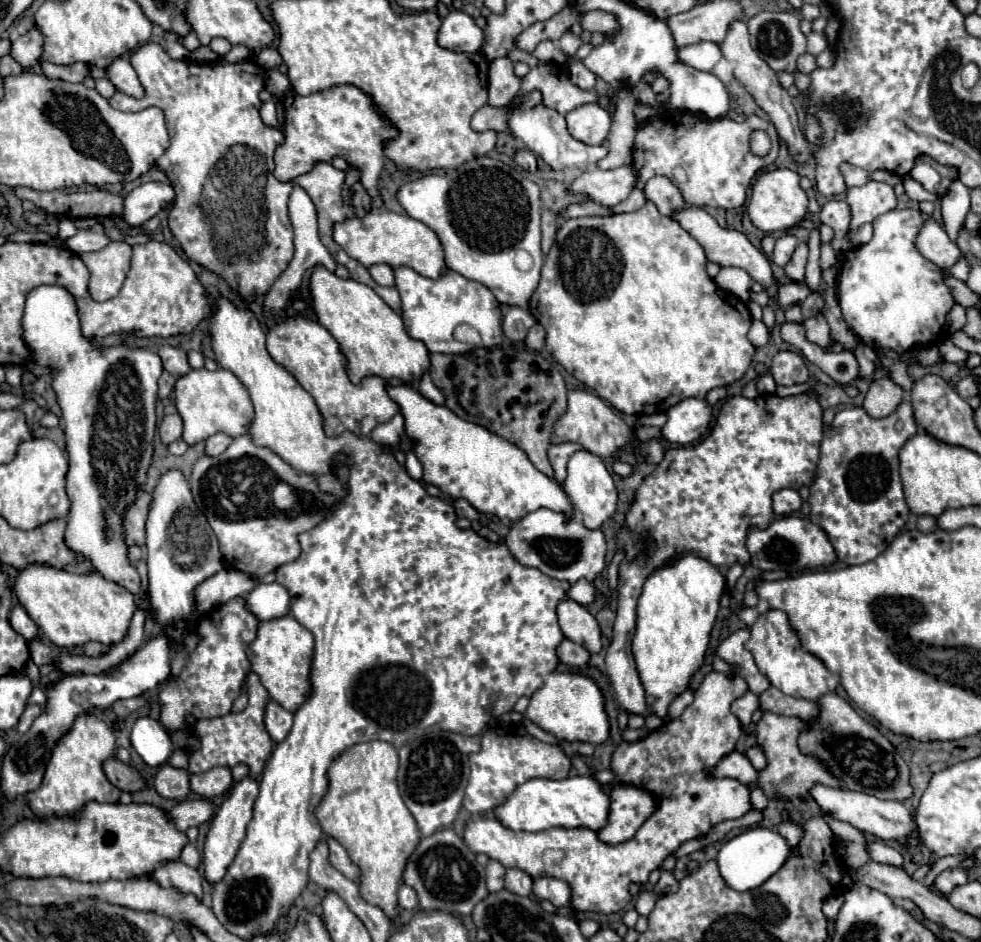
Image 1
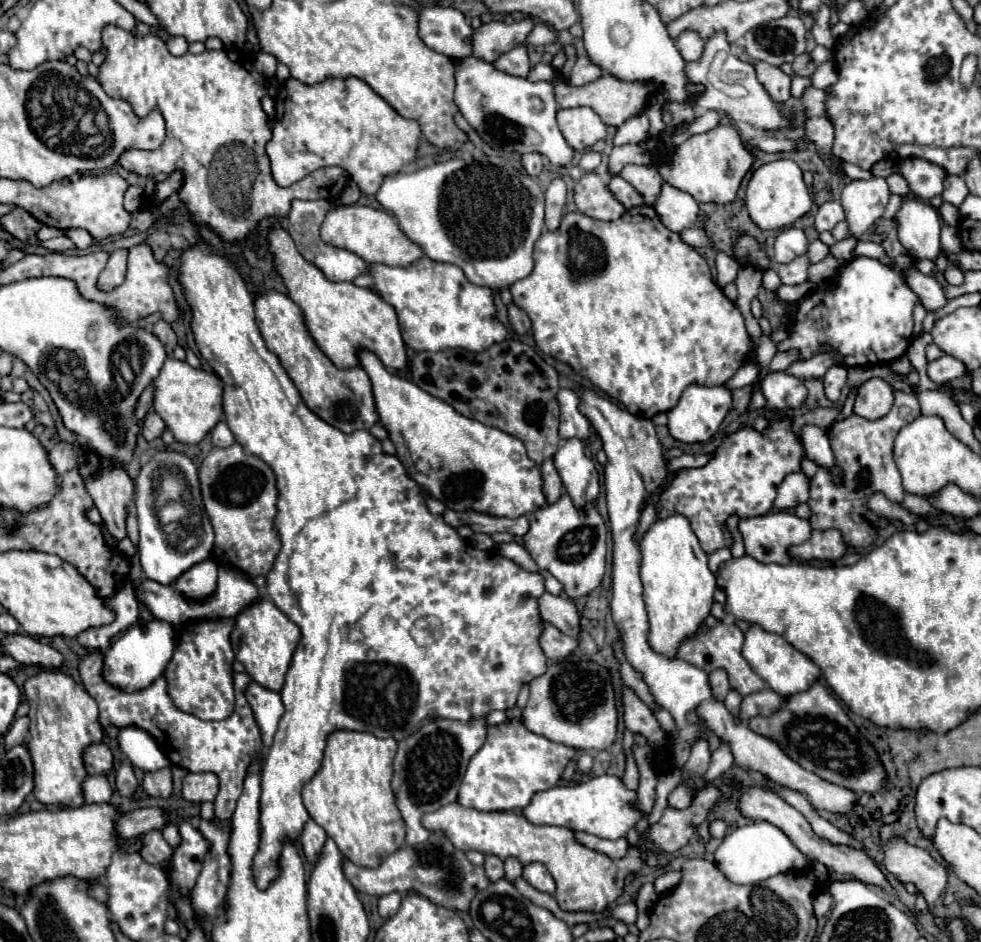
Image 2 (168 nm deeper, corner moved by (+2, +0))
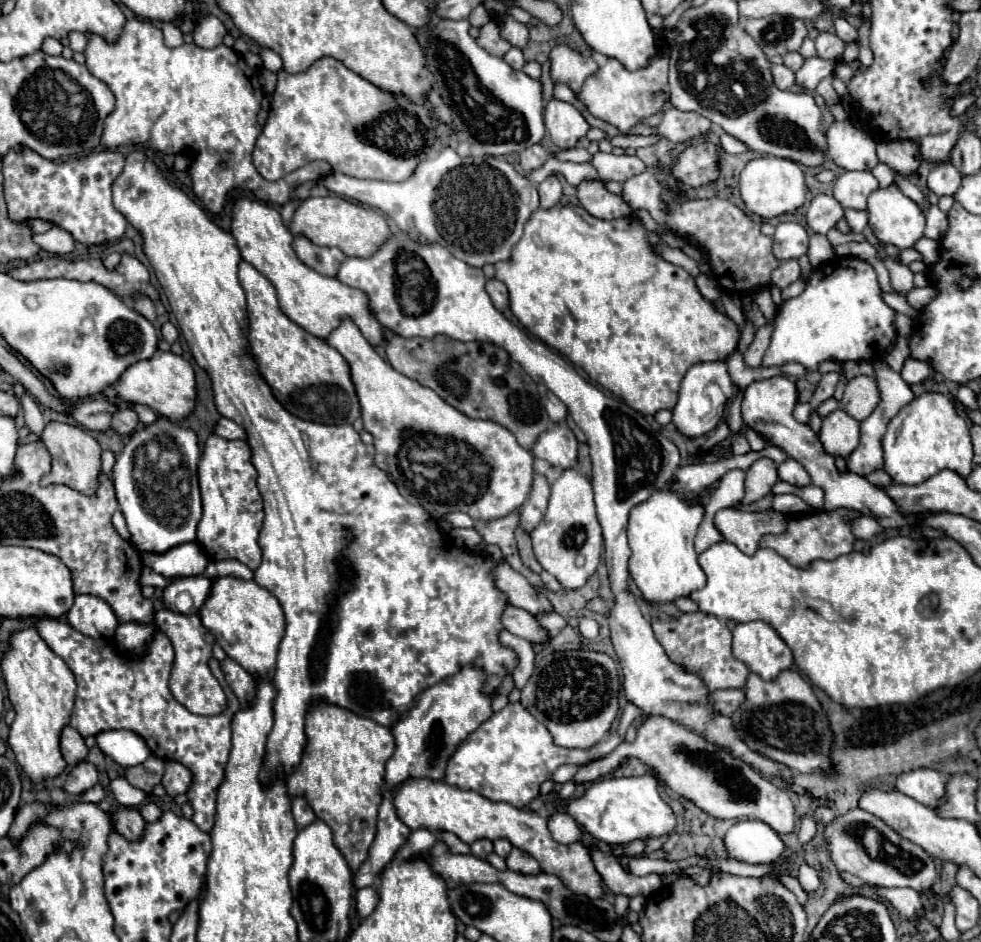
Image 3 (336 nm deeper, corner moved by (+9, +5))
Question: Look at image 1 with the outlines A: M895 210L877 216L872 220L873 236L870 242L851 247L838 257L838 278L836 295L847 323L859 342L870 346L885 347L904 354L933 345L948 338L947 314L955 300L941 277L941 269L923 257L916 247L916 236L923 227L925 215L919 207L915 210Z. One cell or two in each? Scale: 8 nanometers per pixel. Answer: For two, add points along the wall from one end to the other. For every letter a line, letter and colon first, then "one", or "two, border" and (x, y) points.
A: one

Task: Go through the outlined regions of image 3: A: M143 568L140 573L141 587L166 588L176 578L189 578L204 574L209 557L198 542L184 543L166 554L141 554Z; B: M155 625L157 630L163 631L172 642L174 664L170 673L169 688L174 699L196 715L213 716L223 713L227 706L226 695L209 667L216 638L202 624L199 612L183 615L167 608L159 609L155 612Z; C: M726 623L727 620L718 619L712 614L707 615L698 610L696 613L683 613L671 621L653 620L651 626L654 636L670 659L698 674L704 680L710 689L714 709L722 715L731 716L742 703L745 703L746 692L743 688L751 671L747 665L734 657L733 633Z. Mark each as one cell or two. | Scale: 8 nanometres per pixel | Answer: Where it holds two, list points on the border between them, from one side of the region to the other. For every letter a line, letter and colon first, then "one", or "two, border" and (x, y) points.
A: two, border (143, 565), (151, 567), (166, 578), (174, 579)
B: one
C: two, border (742, 689), (733, 687), (730, 689), (717, 689), (711, 692)

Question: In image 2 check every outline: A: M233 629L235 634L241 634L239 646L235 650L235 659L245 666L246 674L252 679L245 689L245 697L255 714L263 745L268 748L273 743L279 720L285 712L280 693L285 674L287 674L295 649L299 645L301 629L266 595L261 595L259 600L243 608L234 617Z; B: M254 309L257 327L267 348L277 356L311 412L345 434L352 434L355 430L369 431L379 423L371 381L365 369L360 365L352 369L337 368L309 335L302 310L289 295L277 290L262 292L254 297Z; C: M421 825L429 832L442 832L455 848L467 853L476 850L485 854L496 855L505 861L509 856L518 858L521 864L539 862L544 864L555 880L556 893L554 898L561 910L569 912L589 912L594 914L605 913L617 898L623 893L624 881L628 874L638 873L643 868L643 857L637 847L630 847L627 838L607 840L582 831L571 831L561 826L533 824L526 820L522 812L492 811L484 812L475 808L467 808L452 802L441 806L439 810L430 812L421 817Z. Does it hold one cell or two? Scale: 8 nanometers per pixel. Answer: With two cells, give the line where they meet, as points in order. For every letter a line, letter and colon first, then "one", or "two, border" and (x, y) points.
A: two, border (252, 681), (256, 681), (279, 693)
B: one
C: two, border (573, 831), (574, 839), (578, 843), (601, 851), (613, 859), (622, 857), (629, 846)

